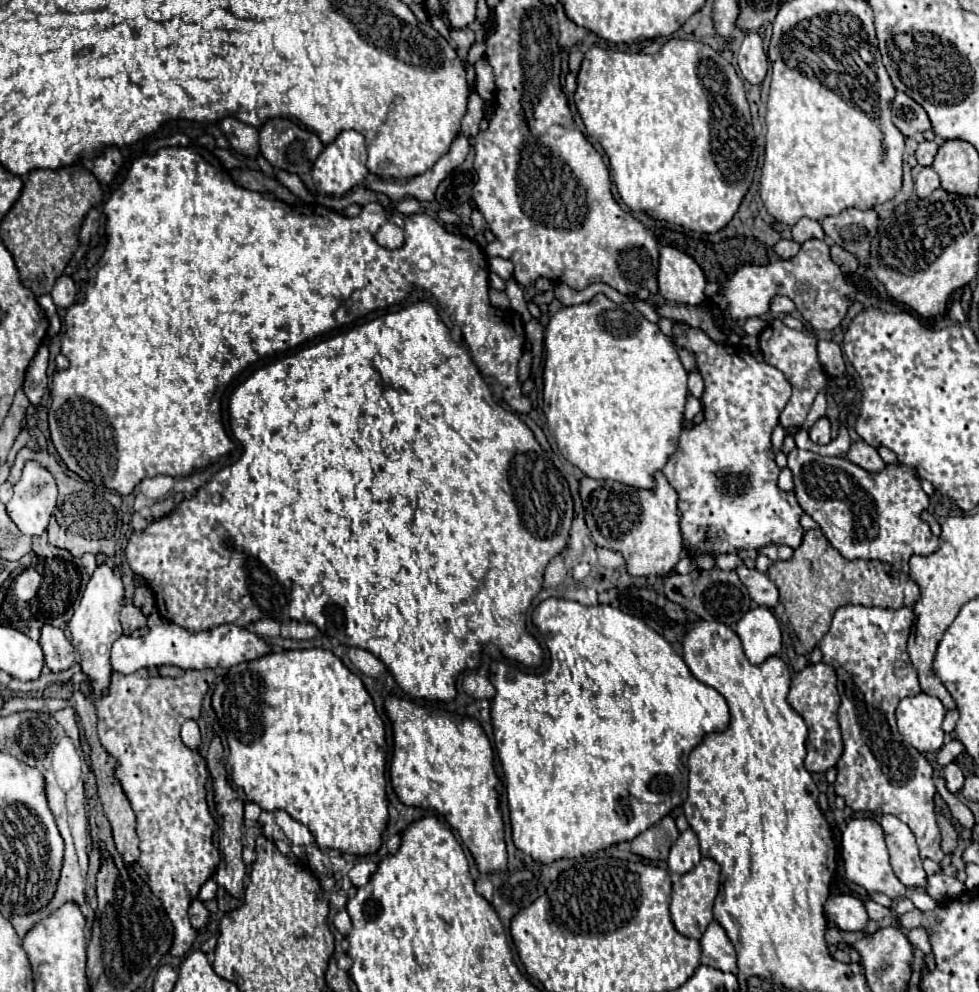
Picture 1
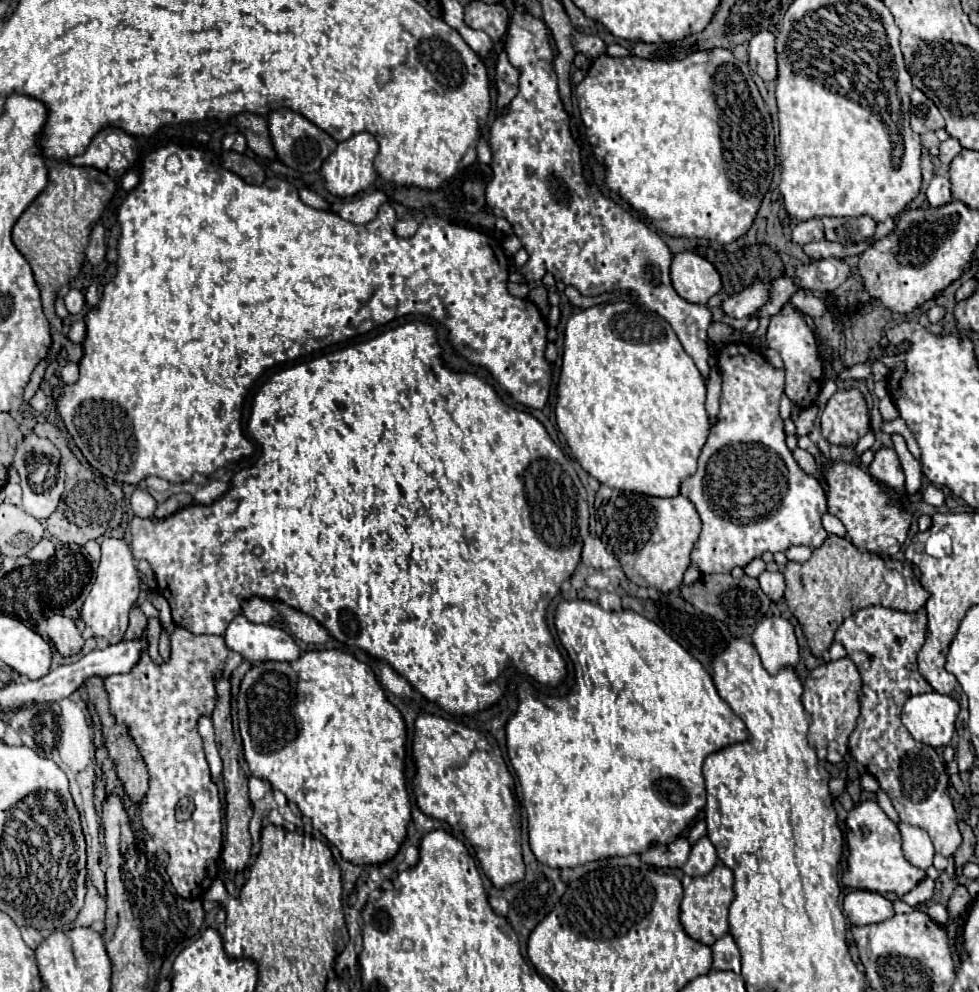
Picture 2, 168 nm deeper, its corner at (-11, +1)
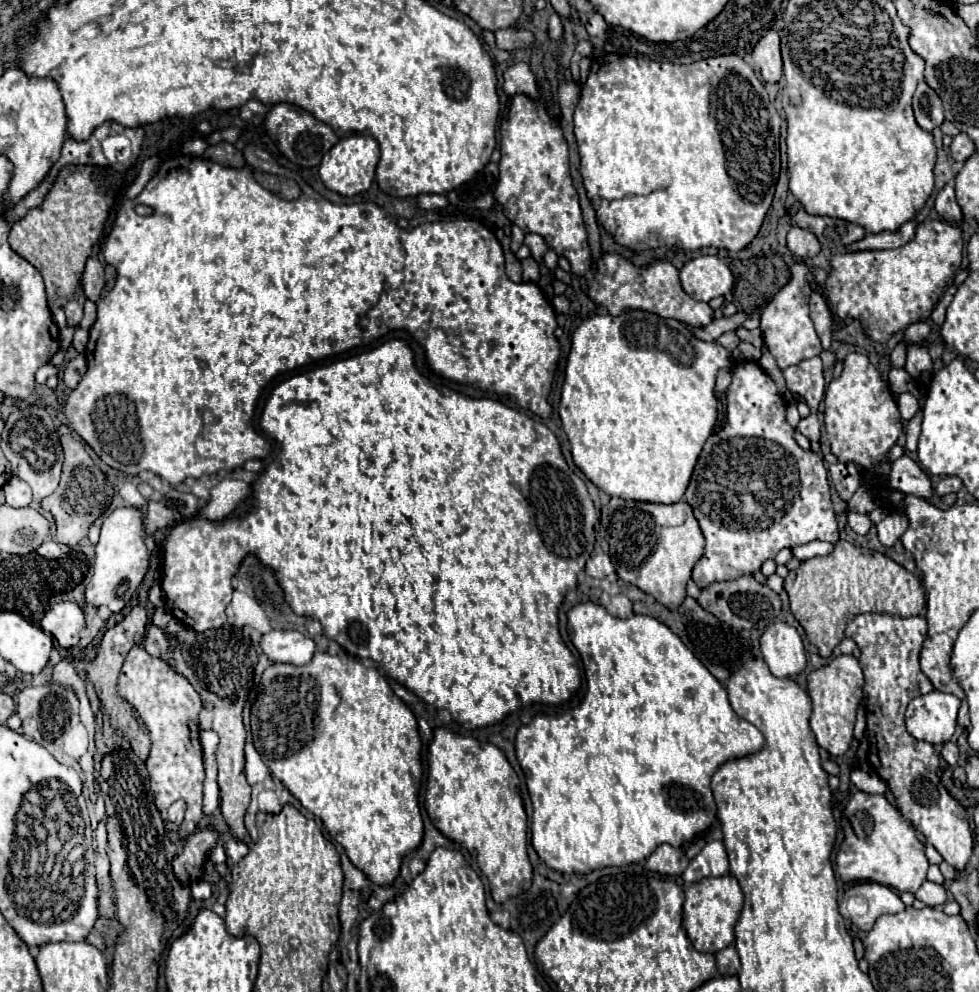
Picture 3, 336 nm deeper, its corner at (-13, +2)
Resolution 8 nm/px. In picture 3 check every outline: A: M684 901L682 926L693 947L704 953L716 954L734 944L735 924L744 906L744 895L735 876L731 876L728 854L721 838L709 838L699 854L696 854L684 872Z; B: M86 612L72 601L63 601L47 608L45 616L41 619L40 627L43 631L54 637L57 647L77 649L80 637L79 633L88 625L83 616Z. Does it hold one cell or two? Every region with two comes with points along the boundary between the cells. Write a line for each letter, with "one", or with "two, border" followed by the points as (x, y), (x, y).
A: two, border (729, 873), (703, 877), (687, 884)
B: one

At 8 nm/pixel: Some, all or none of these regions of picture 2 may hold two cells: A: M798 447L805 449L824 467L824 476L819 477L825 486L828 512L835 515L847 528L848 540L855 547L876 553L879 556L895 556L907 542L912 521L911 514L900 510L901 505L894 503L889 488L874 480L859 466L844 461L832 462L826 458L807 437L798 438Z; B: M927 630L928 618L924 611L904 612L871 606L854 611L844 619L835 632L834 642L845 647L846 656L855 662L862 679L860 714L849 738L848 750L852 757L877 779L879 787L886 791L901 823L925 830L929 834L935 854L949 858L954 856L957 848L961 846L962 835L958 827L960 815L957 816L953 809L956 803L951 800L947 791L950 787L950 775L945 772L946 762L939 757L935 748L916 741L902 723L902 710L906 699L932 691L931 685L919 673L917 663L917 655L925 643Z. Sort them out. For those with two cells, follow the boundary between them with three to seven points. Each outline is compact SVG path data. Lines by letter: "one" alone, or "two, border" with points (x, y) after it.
A: one
B: one

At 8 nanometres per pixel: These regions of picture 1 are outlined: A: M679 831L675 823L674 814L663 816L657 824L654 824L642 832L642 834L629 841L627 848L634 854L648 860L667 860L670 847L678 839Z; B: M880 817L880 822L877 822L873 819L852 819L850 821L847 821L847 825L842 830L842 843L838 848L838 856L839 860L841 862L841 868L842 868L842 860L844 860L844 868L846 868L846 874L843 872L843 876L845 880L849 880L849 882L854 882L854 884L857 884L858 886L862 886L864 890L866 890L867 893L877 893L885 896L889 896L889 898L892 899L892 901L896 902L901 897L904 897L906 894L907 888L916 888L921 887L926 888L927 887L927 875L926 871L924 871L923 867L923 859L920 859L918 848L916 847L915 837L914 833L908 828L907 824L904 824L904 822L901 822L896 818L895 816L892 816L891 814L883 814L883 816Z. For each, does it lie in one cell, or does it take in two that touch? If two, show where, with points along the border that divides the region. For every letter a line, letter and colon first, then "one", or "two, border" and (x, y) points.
A: one
B: two, border (879, 822), (885, 846), (888, 850), (889, 864), (895, 876), (907, 887)

